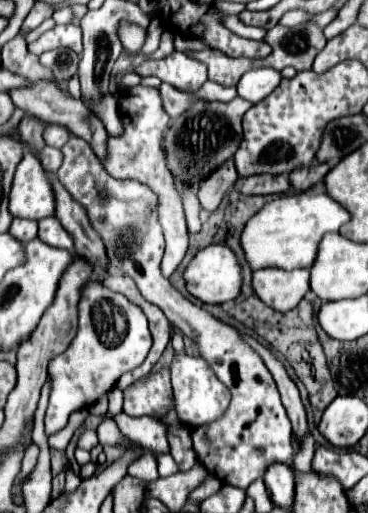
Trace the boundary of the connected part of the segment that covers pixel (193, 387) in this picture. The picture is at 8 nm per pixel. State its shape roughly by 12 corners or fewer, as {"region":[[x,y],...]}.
{"region":[[173,329],[171,385],[187,427],[219,419],[229,387],[201,357],[187,357]]}

